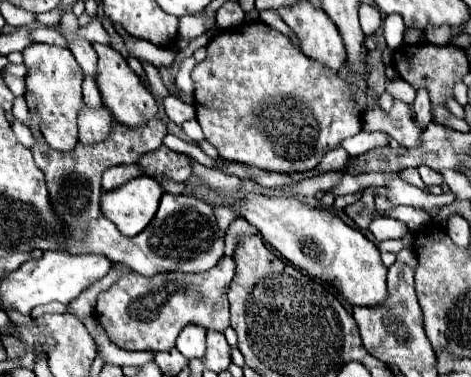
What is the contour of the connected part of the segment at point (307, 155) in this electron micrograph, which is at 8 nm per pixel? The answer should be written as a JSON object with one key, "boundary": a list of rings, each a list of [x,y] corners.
{"boundary":[[[256,21],[220,31],[218,37],[208,43],[206,51],[206,59],[192,71],[196,85],[196,121],[206,141],[218,149],[222,159],[266,171],[312,171],[326,151],[338,147],[342,139],[360,133],[360,113],[354,107],[354,93],[348,85],[338,75],[326,71],[326,67],[302,55],[288,35],[282,35],[270,25]]]}

